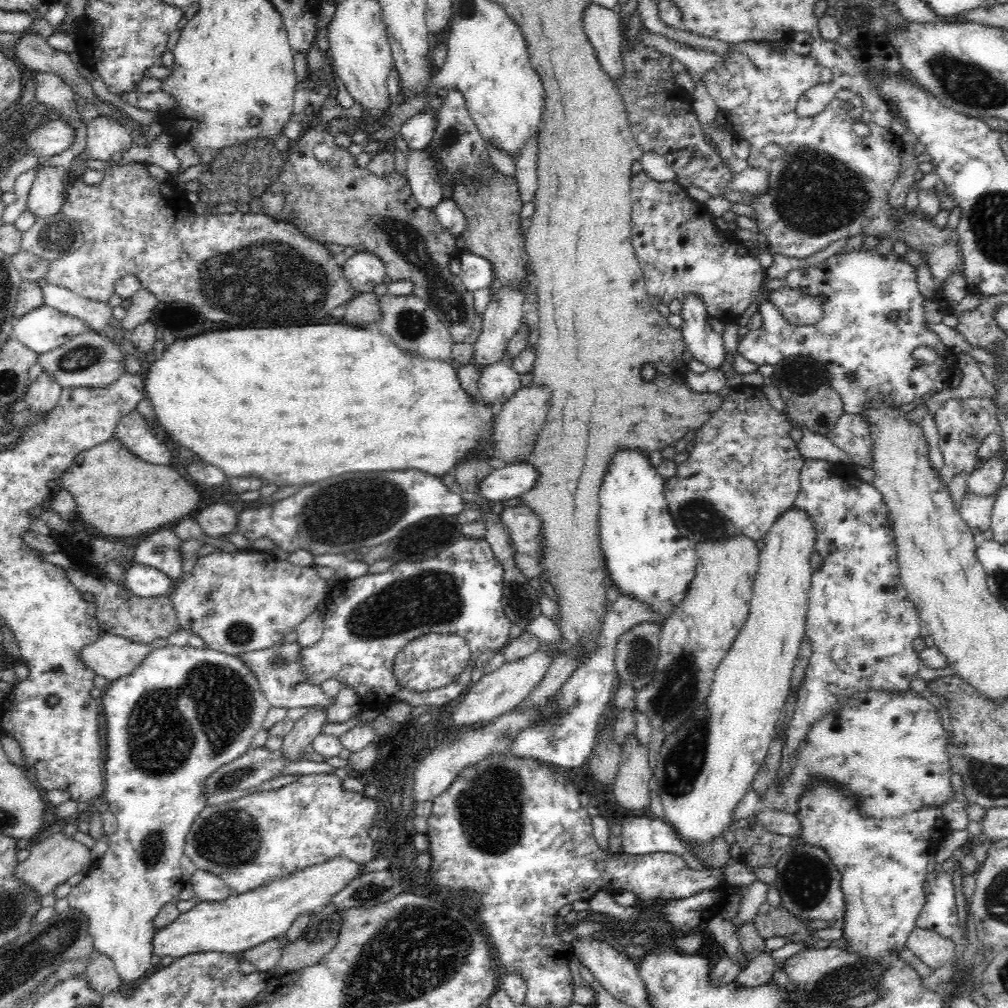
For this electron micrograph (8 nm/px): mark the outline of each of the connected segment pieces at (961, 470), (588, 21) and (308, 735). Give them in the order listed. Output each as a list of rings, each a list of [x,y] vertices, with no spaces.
[[[952,398],[938,408],[934,422],[940,437],[940,453],[944,457],[944,467],[939,471],[938,477],[946,485],[958,474],[970,476],[977,470],[981,464],[977,456],[980,444],[986,436],[999,431],[995,402],[988,398]]]
[[[592,1],[583,12],[583,29],[592,44],[600,67],[615,82],[624,70],[623,34],[617,10],[604,8]]]
[[[311,707],[311,710],[300,717],[293,729],[283,738],[282,753],[286,761],[305,760],[303,750],[312,744],[314,738],[322,731],[322,725],[326,722],[326,709]]]

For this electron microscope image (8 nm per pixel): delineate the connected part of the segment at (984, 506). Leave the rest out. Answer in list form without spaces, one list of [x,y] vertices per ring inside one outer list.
[[[967,492],[962,498],[958,511],[968,527],[978,528],[985,532],[991,528],[991,512],[993,511],[996,494],[975,496]]]

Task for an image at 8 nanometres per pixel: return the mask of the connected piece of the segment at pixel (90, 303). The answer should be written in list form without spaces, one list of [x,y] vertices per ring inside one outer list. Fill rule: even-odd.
[[[48,283],[43,286],[42,294],[46,305],[76,316],[96,332],[103,332],[112,319],[113,308],[107,302],[84,298],[63,286]]]

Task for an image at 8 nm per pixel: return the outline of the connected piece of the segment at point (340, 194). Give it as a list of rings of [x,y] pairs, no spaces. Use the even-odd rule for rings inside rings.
[[[314,122],[309,128],[291,142],[284,154],[285,163],[278,178],[266,192],[259,196],[261,207],[266,215],[278,222],[294,225],[301,233],[325,246],[340,244],[354,246],[357,253],[370,253],[382,259],[386,275],[392,281],[410,280],[414,295],[421,298],[436,313],[442,326],[450,333],[454,343],[473,344],[480,336],[483,317],[474,311],[473,293],[462,286],[459,275],[450,273],[448,268],[452,258],[459,256],[456,237],[438,223],[435,209],[426,208],[415,200],[407,177],[396,170],[386,176],[376,176],[368,169],[358,167],[354,156],[346,148],[336,145],[335,136],[326,129],[326,124]],[[326,143],[328,158],[320,161],[314,155],[318,144]]]

